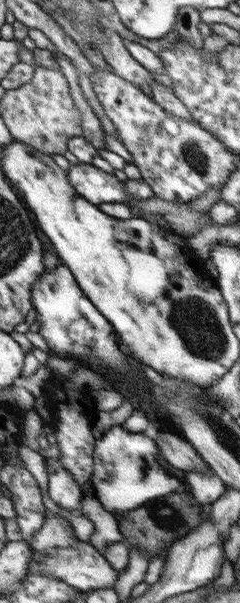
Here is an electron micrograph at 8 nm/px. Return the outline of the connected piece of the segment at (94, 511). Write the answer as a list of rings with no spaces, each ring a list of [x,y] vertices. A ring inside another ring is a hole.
[[[93,484],[88,485],[88,487],[83,487],[83,489],[84,495],[81,505],[83,505],[84,516],[95,525],[95,530],[89,542],[104,555],[105,550],[112,543],[124,542],[120,521],[118,517],[107,510],[98,497],[96,497]]]

